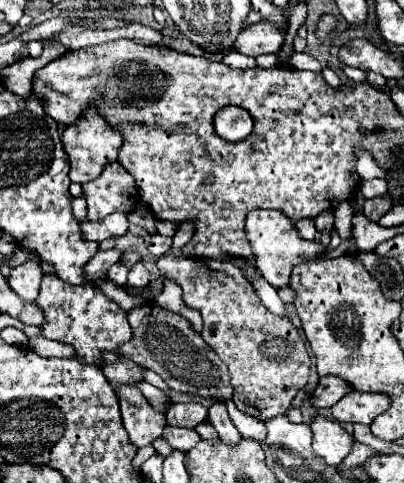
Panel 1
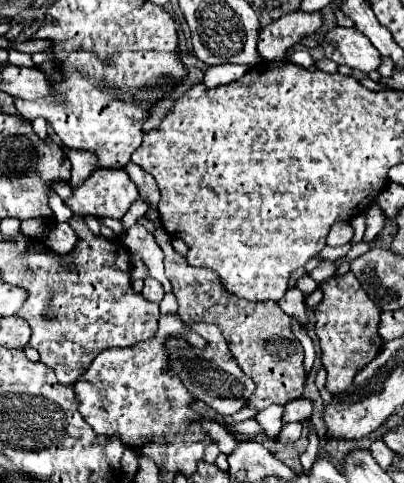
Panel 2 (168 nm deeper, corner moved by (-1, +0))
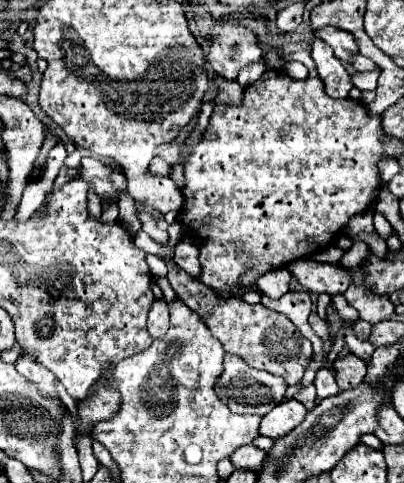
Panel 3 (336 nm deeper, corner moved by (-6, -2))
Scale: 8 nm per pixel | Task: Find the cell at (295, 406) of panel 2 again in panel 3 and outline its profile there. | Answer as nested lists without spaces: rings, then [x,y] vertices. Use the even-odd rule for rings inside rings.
[[[288,399],[276,405],[268,415],[262,417],[260,435],[270,437],[270,439],[284,437],[288,431],[296,427],[296,423],[300,423],[304,413],[306,413],[306,407],[296,399]]]

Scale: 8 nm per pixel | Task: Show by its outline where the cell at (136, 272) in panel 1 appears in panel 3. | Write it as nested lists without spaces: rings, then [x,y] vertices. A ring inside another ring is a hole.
[[[154,299],[154,305],[148,313],[148,333],[152,339],[158,339],[168,331],[168,305],[164,299]]]

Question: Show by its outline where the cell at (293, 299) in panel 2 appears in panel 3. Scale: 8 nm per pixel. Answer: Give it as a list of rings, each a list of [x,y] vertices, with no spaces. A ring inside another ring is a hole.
[[[324,367],[318,371],[314,385],[316,385],[316,391],[318,391],[318,399],[326,399],[326,397],[332,397],[332,395],[340,393],[334,375]]]

